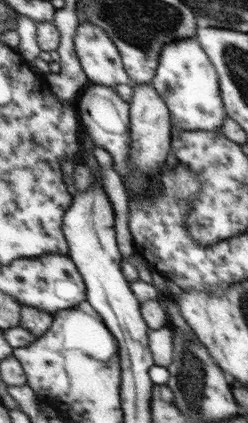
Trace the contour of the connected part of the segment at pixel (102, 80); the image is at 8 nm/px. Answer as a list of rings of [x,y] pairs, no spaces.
[[[81,22],[75,31],[73,48],[89,83],[106,87],[139,85],[127,76],[122,56],[102,28]]]

